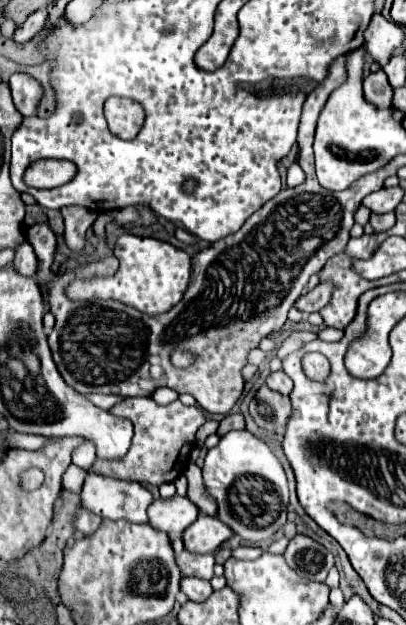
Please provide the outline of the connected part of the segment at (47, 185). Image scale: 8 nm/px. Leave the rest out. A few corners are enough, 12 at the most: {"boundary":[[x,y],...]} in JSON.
{"boundary":[[39,159],[23,181],[51,189],[75,176],[71,161]]}

